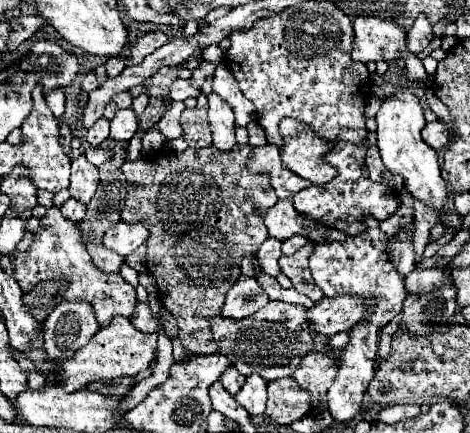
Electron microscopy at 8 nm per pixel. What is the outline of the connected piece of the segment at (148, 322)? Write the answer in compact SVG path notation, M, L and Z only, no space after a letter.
M136 302L136 308L134 308L132 316L130 316L130 322L132 322L136 328L148 330L148 332L154 332L154 328L158 328L158 324L156 324L156 320L152 318L146 302Z

